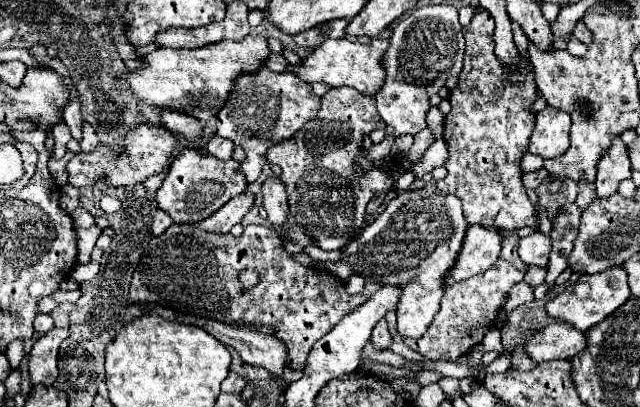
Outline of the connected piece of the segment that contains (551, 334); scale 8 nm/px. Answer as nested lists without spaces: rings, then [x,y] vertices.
[[[554,322],[526,342],[526,350],[534,362],[572,358],[584,352],[584,332],[572,328],[572,324]]]

